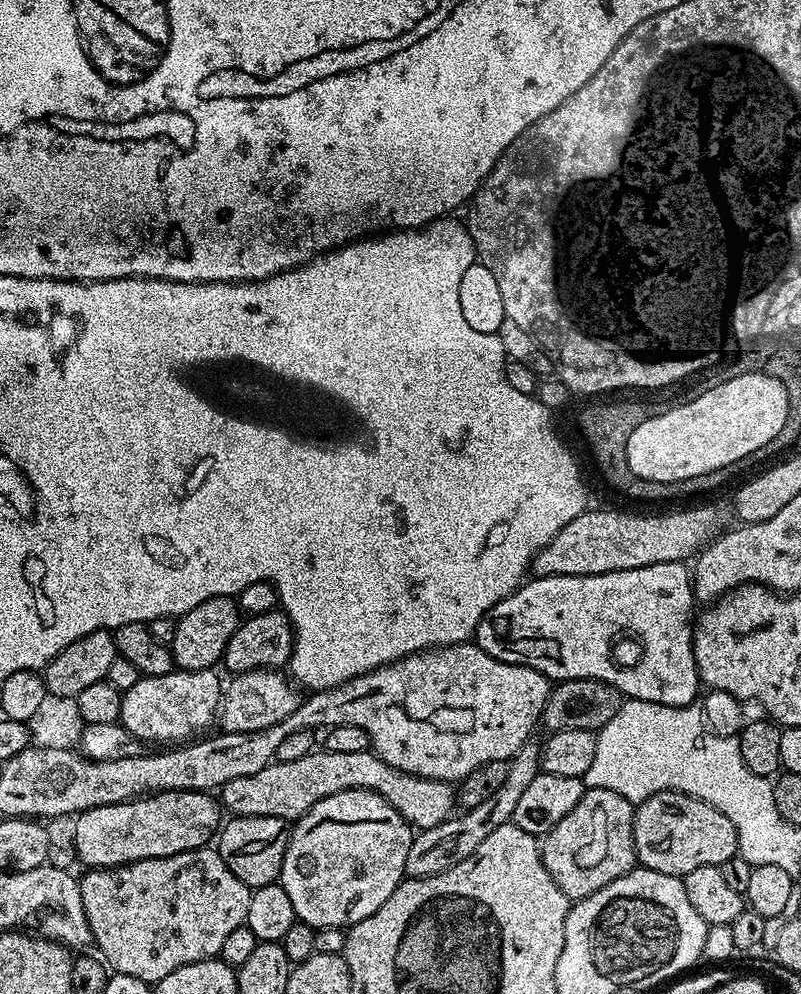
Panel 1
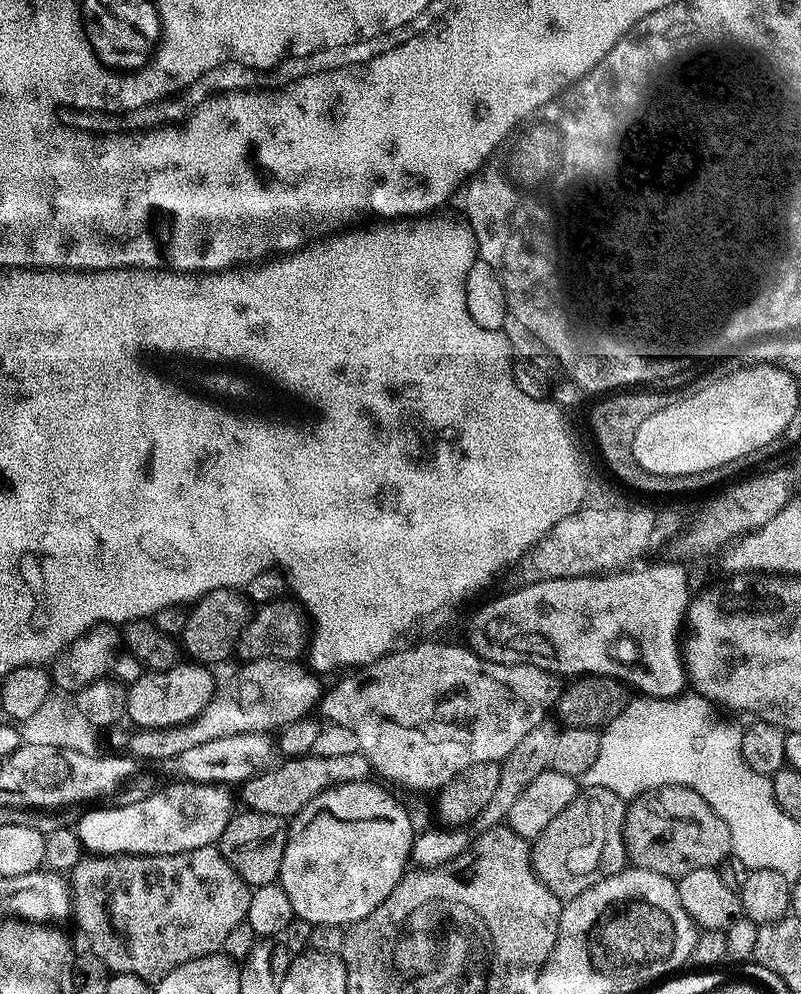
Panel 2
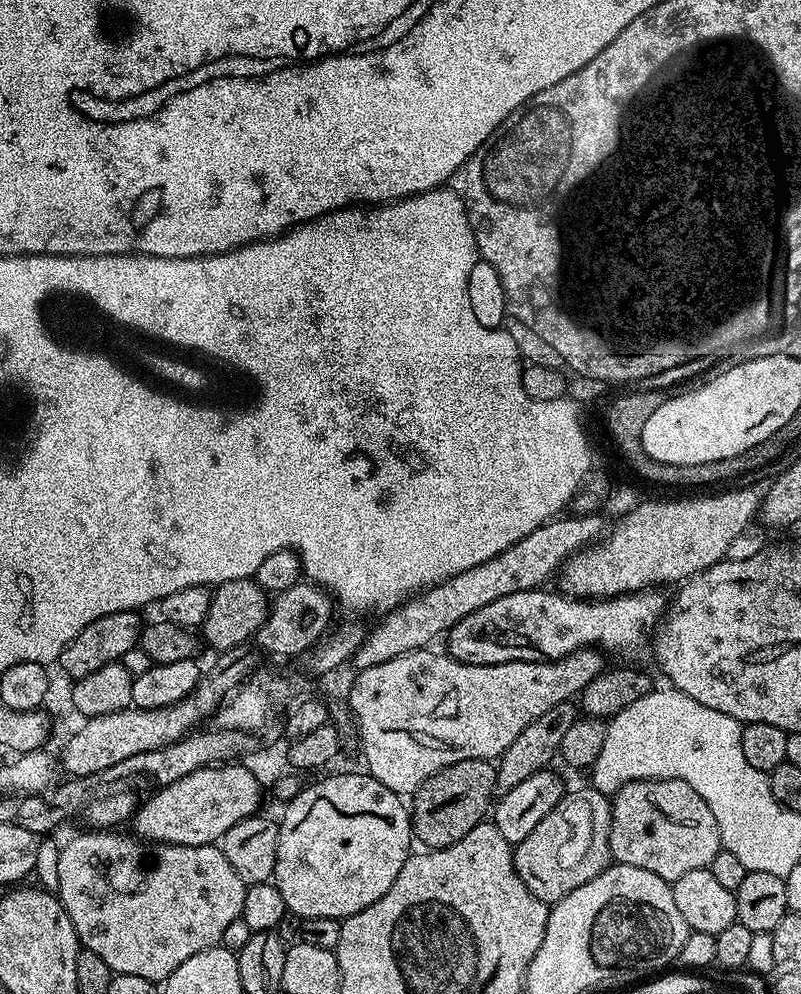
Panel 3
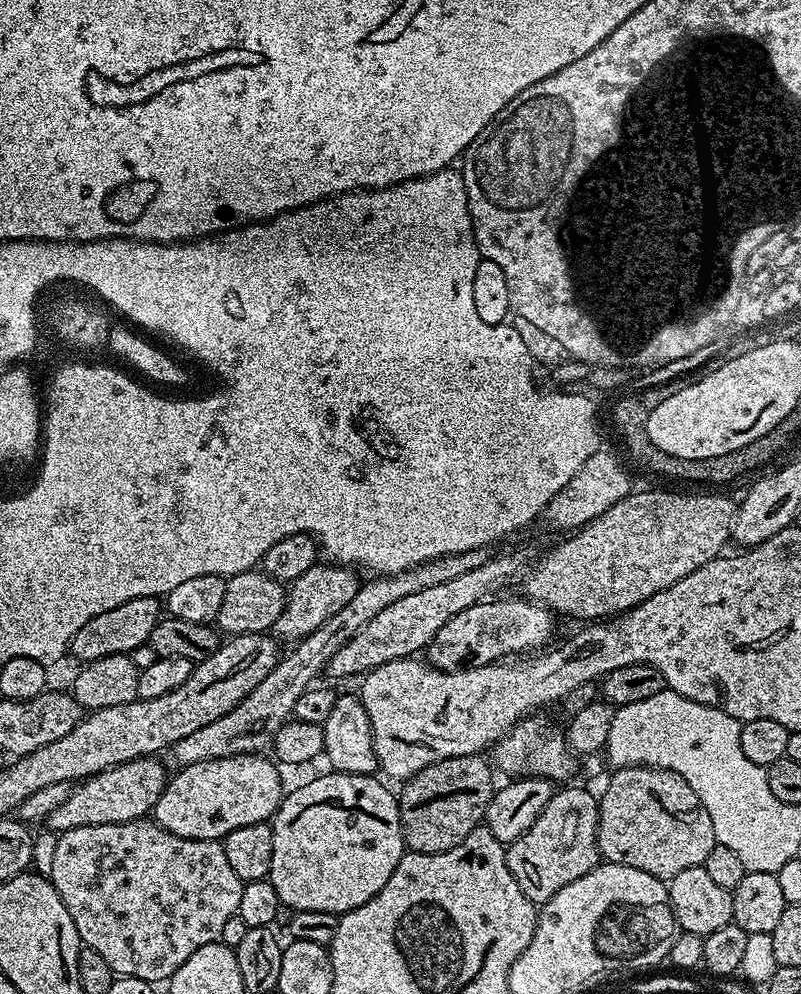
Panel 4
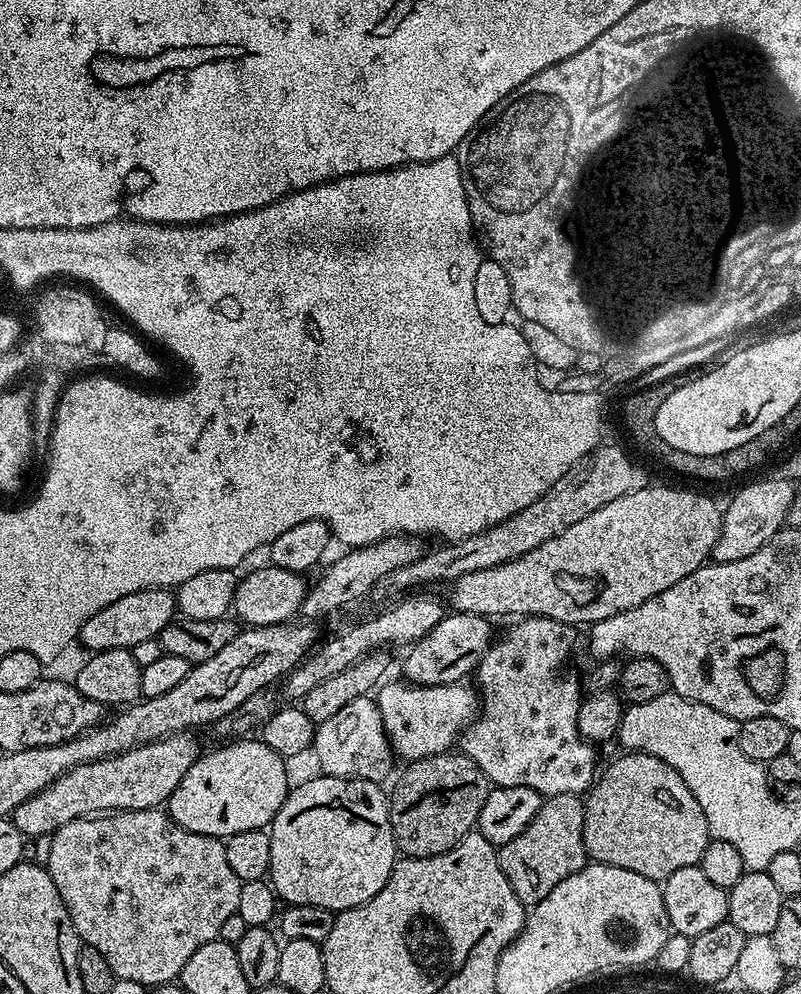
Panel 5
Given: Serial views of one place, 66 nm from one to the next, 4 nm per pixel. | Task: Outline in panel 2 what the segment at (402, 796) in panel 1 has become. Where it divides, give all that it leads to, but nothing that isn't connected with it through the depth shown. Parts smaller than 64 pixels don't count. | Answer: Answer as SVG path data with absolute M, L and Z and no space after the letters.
M359 750L354 754L346 754L343 758L322 758L309 754L288 758L280 763L284 764L277 768L269 767L244 781L239 792L241 791L240 796L244 799L245 809L291 818L298 814L298 810L302 810L302 806L306 806L306 802L310 802L310 798L322 794L322 790L346 782L366 780L370 776L369 762Z

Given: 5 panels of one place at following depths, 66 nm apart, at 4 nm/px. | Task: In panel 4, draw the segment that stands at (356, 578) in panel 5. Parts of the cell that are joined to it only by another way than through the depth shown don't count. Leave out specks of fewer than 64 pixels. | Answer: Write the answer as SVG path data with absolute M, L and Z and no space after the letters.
M318 562L310 566L310 570L302 574L302 578L293 580L287 585L284 609L276 619L275 635L281 641L297 642L314 633L318 626L334 617L334 614L354 598L358 587L355 574L357 575L351 567L341 566L335 562Z

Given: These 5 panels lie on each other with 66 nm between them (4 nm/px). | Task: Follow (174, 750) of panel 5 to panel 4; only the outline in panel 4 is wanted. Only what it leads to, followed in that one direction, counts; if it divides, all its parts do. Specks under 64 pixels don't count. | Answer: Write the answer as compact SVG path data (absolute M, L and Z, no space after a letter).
M143 756L130 762L122 762L113 768L102 770L98 774L81 780L68 797L61 799L52 809L46 821L52 832L59 834L91 824L121 824L147 817L155 809L162 790L168 784L170 772L156 756Z

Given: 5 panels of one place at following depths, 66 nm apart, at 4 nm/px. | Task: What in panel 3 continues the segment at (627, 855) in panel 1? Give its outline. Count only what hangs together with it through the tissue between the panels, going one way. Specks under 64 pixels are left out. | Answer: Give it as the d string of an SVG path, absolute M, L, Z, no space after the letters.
M591 786L580 788L577 792L565 791L564 799L522 838L520 844L515 845L512 861L516 867L518 878L526 882L526 890L534 894L534 898L541 900L543 904L553 905L558 903L570 890L578 890L578 886L586 886L590 878L598 878L602 870L613 863L612 850L610 848L610 822L612 821L612 802L605 793Z

